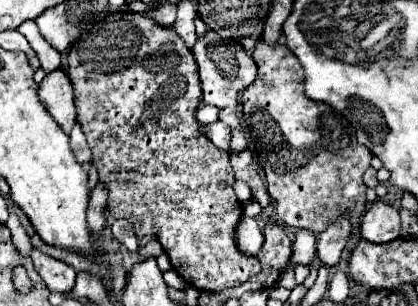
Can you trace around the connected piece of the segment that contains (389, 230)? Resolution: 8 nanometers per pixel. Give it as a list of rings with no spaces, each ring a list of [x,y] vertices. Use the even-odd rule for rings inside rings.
[[[382,200],[368,204],[360,218],[360,236],[368,242],[392,242],[400,236],[400,214]]]

